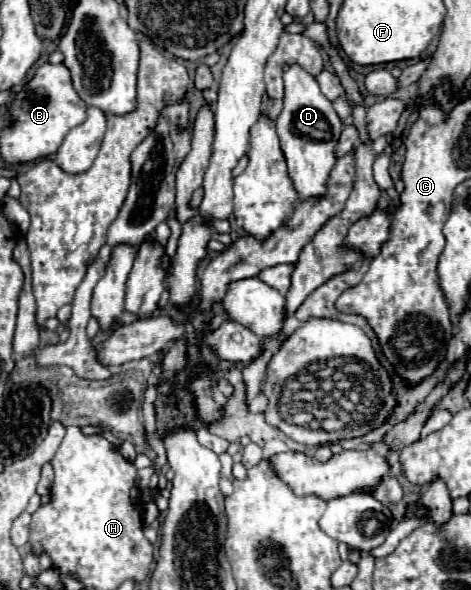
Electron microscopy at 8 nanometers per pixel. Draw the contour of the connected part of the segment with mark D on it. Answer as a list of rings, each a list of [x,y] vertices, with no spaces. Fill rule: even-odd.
[[[291,66],[291,68],[283,74],[283,80],[285,80],[283,112],[277,116],[275,122],[277,122],[277,134],[279,134],[279,140],[281,140],[281,150],[283,150],[285,160],[287,160],[289,178],[293,180],[293,188],[297,188],[299,202],[309,200],[309,198],[321,198],[321,196],[325,194],[325,188],[327,188],[329,172],[333,170],[333,164],[337,162],[335,146],[337,146],[337,140],[339,140],[339,136],[341,136],[343,122],[341,122],[339,116],[335,114],[331,102],[321,94],[317,80],[315,80],[309,72],[305,72],[301,66]]]

